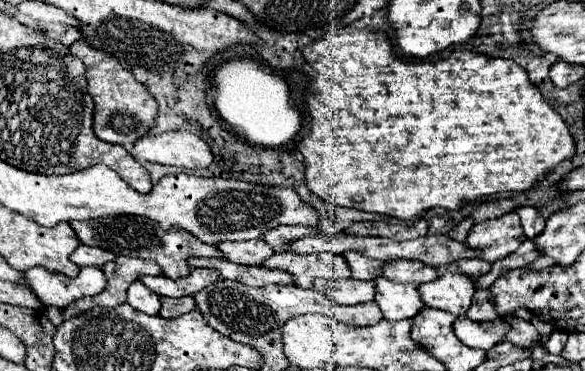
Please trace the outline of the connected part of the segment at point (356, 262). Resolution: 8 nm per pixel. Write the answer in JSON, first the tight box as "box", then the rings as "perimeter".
{"box":[343,250,381,280],"perimeter":[[[349,250],[343,254],[349,268],[351,268],[351,278],[355,280],[375,280],[377,276],[381,276],[381,260],[371,260],[367,256],[363,256],[361,252]]]}

